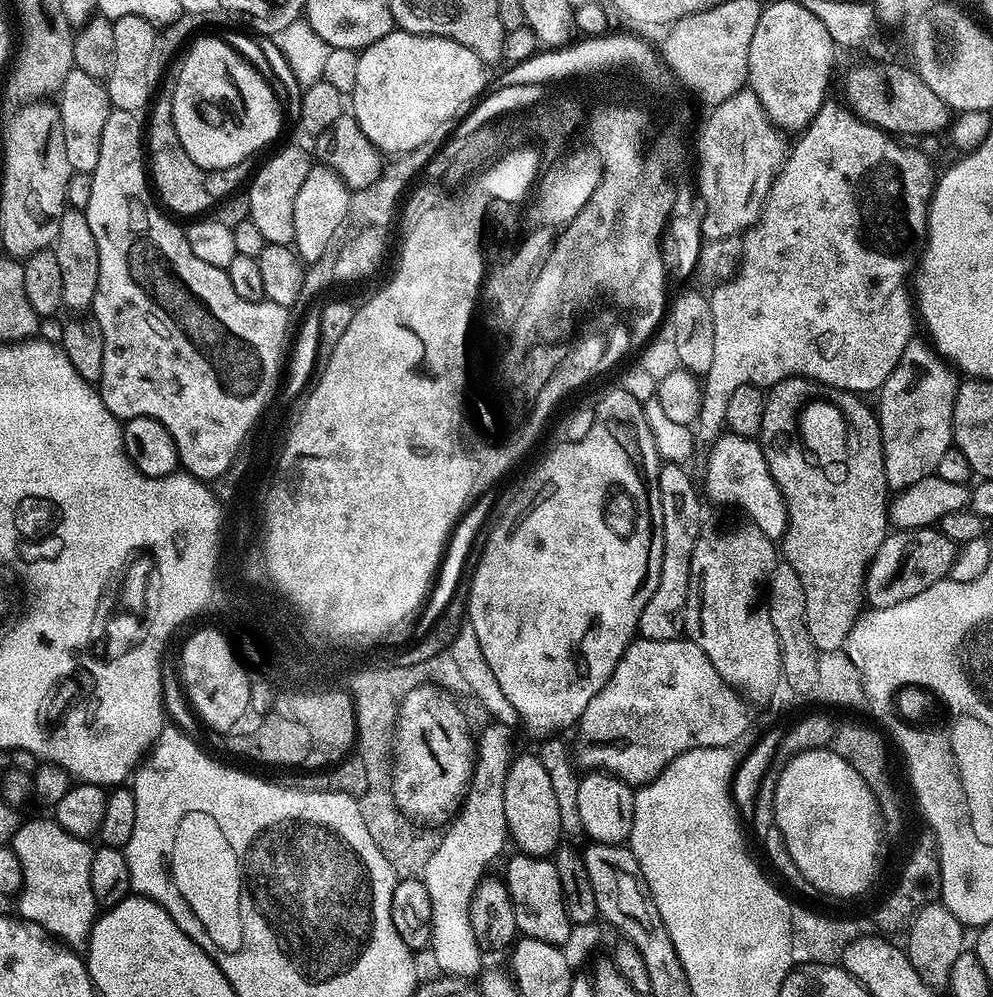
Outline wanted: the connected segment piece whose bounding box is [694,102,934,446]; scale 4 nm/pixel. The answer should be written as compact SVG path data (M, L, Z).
M826 102L807 128L799 133L796 145L791 145L786 159L780 165L772 189L764 199L760 217L747 232L743 233L741 258L731 279L717 283L712 292L712 361L707 361L700 394L700 419L694 425L695 443L708 446L725 427L726 408L730 396L740 386L753 384L771 386L779 380L789 380L792 376L802 376L828 388L840 388L843 392L875 393L890 378L902 350L914 339L914 300L910 295L910 277L917 267L924 241L928 234L928 205L932 203L934 175L932 164L916 148L907 148L907 143L893 138L889 133L860 119L851 108L843 103Z

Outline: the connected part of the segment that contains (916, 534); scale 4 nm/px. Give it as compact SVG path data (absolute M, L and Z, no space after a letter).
M935 527L893 531L868 565L868 575L864 578L867 603L872 608L889 608L922 594L922 590L947 577L957 551L958 545Z

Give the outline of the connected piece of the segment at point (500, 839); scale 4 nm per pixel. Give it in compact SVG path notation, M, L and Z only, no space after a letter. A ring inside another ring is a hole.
M492 722L479 733L476 762L472 765L472 781L464 796L462 814L454 817L452 824L444 829L443 848L436 852L428 865L428 883L425 886L429 891L430 910L433 911L430 951L440 967L439 971L445 976L472 978L482 968L479 951L463 952L456 948L456 944L473 943L470 922L472 896L476 885L489 871L487 868L491 866L492 859L503 850L504 840L506 844L509 839L504 791L508 765L514 759L514 751L508 746L512 731L507 724Z

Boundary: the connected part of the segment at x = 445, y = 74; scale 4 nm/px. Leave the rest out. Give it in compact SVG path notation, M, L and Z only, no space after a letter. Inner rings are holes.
M394 30L386 38L363 49L359 59L356 85L350 95L350 112L356 117L362 134L366 134L372 145L386 154L407 153L433 139L443 124L451 125L481 99L490 80L489 74L484 73L484 60L478 58L474 50L441 36L419 36L413 32Z

